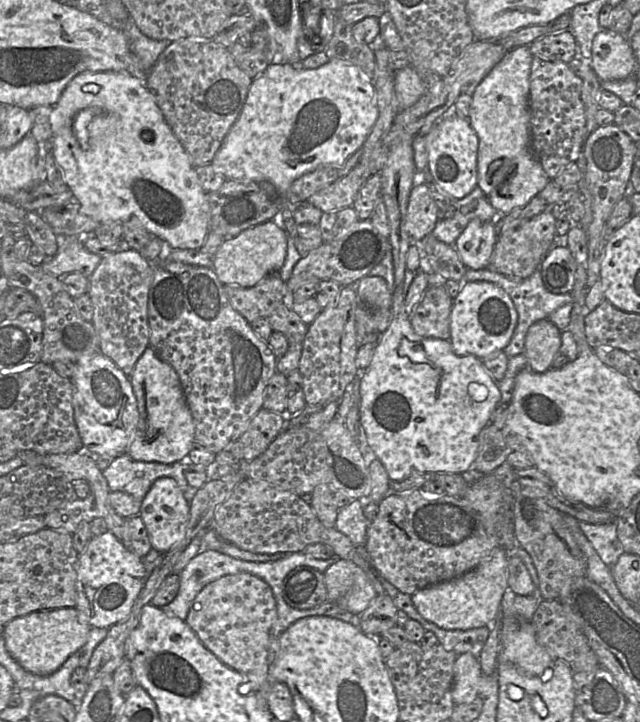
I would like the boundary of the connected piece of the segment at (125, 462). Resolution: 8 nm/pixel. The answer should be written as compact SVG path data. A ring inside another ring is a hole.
M124 453L112 460L103 471L103 476L107 480L110 491L126 492L139 502L142 502L152 484L161 477L173 478L189 504L197 492L197 488L188 484L181 462L164 464L137 461Z

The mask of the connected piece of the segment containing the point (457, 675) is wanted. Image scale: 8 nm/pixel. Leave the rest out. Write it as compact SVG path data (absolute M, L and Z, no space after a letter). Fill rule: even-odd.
M471 653L457 655L451 693L455 705L471 703L479 696L482 675L479 661Z

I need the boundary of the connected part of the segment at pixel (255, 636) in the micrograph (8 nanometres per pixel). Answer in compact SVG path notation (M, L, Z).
M238 573L223 576L207 584L193 600L185 623L221 662L240 672L245 677L245 682L251 683L251 693L256 693L268 678L269 636L275 620L276 601L269 584L256 575Z

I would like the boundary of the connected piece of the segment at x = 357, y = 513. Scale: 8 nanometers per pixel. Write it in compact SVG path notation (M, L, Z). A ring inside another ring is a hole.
M355 499L349 505L340 508L335 527L354 544L364 546L370 521L363 513L363 501L362 499Z

